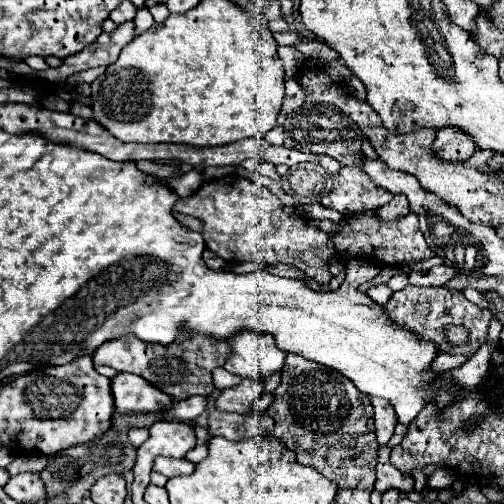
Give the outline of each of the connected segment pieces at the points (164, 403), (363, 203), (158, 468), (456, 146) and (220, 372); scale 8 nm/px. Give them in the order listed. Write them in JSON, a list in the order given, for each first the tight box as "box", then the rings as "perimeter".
[{"box":[111,374,173,414],"perimeter":[[[117,374],[111,380],[111,388],[119,414],[155,414],[169,410],[173,404],[173,398],[135,374]]]},{"box":[319,166,391,215],"perimeter":[[[343,166],[337,174],[333,174],[331,190],[319,200],[319,204],[342,215],[350,215],[377,210],[391,198],[391,192],[375,186],[359,166]]]},{"box":[153,458,195,478],"perimeter":[[[155,458],[155,466],[153,466],[155,472],[159,474],[165,474],[167,478],[175,478],[175,476],[185,476],[185,474],[191,474],[195,472],[195,464],[185,460],[185,458]]]},{"box":[431,128,475,162],"perimeter":[[[441,128],[431,150],[445,162],[463,162],[475,154],[475,142],[459,128]]]},{"box":[213,368,241,390],"perimeter":[[[215,368],[215,370],[213,370],[213,384],[215,384],[215,388],[219,388],[219,390],[237,386],[239,382],[241,382],[241,378],[235,376],[235,374],[231,374],[231,372],[227,372],[225,368]]]}]

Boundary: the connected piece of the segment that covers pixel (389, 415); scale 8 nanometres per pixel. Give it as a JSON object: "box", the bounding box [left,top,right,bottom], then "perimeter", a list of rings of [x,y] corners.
{"box":[371,398,397,444],"perimeter":[[[371,398],[371,404],[373,404],[375,414],[375,434],[377,434],[377,442],[379,444],[387,444],[389,438],[393,436],[395,424],[397,424],[395,410],[383,398]]]}

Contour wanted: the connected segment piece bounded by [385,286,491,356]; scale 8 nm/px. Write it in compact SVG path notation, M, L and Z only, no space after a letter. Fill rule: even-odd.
M407 286L401 292L395 292L391 296L391 300L385 304L385 310L389 312L389 316L401 324L407 326L411 330L415 330L419 336L433 340L439 346L441 354L463 354L463 356L473 356L479 346L487 340L487 328L489 328L489 320L491 320L491 312L489 310L481 310L475 304L471 304L463 292L457 290L447 290L447 288L421 288L421 286ZM457 324L457 326L465 326L469 330L469 340L465 346L451 346L445 338L447 326Z

